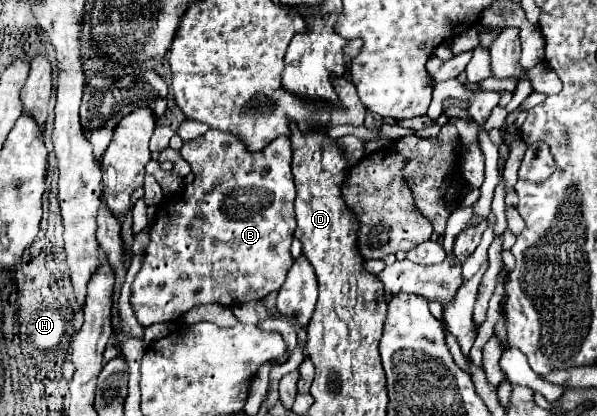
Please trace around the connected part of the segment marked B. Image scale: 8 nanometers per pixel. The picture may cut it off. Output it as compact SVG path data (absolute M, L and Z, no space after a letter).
M210 129L208 133L186 141L180 149L180 155L184 161L190 163L192 173L194 173L194 181L190 185L186 185L182 191L166 197L156 211L154 223L150 227L150 243L144 249L144 263L142 269L138 271L132 287L130 287L130 305L134 309L134 315L138 319L138 323L142 327L154 325L154 323L168 323L178 319L180 315L184 315L186 311L190 311L196 305L208 305L208 303L216 303L216 305L224 305L224 307L234 307L240 303L248 303L248 301L260 301L264 299L272 289L280 289L288 269L294 265L292 255L290 255L290 243L294 239L294 229L296 229L296 219L294 219L294 177L292 177L292 147L290 147L290 139L288 137L276 137L274 141L270 141L264 149L260 151L248 151L244 141L238 139L234 133L226 133L220 129Z

